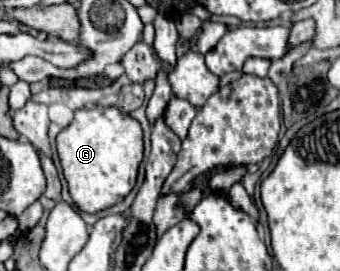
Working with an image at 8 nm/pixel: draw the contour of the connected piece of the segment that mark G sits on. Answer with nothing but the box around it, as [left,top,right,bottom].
[57,106,143,214]

